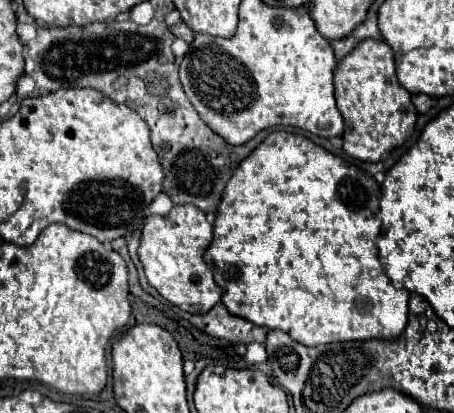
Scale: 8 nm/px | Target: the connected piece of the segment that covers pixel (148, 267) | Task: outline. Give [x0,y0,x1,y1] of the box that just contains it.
[138,205,224,313]

